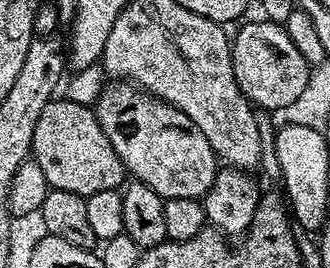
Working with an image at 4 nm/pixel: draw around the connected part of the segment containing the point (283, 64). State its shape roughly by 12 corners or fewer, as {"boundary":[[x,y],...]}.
{"boundary":[[258,18],[231,40],[237,86],[285,109],[312,65],[286,27]]}

